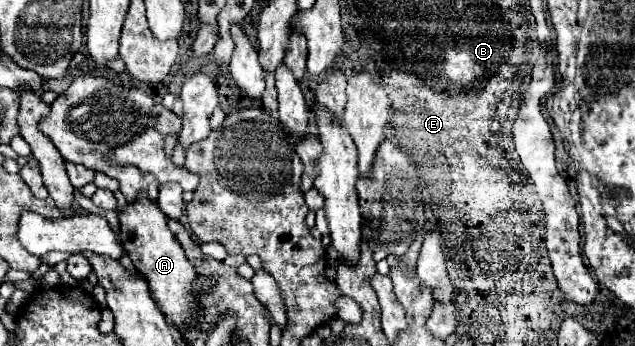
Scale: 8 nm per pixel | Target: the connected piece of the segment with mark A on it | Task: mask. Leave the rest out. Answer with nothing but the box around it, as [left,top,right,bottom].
[118,193,214,325]

